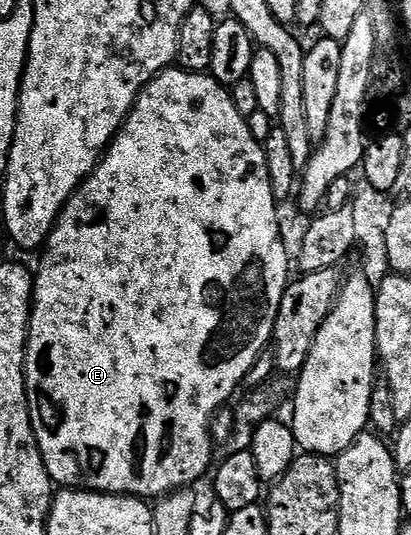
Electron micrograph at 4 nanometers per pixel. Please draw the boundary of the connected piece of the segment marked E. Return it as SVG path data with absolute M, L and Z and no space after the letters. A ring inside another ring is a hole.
M171 66L164 72L158 73L145 88L138 94L134 102L134 109L131 110L122 125L117 136L110 141L109 148L106 149L101 160L98 161L93 172L82 181L77 192L70 197L69 202L62 207L62 212L58 219L54 221L54 226L50 230L49 237L41 253L42 261L36 267L34 278L34 298L30 305L30 331L26 338L26 397L30 407L30 421L34 437L38 443L38 449L42 451L42 461L46 467L51 481L55 485L61 486L66 490L85 490L87 492L104 492L116 496L137 496L139 498L161 498L168 496L172 492L189 489L190 484L194 484L210 468L210 415L237 390L242 384L242 379L250 372L250 367L258 360L258 355L262 351L267 351L271 343L276 318L280 310L280 302L286 293L286 286L291 279L290 264L292 268L292 256L286 253L286 244L282 241L282 228L278 225L278 208L272 186L267 181L266 171L266 150L250 129L247 117L240 109L234 105L234 100L229 96L227 89L214 79L213 75L200 72L188 72L181 66Z

